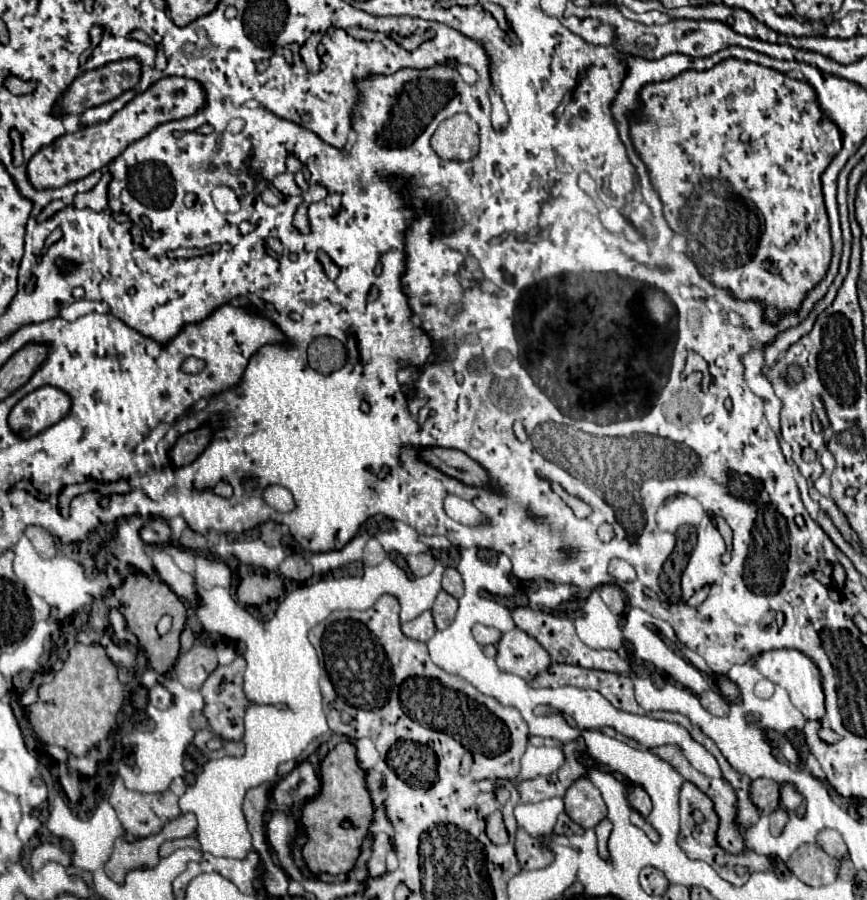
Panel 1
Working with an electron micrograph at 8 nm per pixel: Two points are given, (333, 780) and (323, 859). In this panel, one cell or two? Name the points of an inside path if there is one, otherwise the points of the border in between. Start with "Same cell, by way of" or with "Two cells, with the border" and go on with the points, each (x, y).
Same cell, by way of (325, 821)

